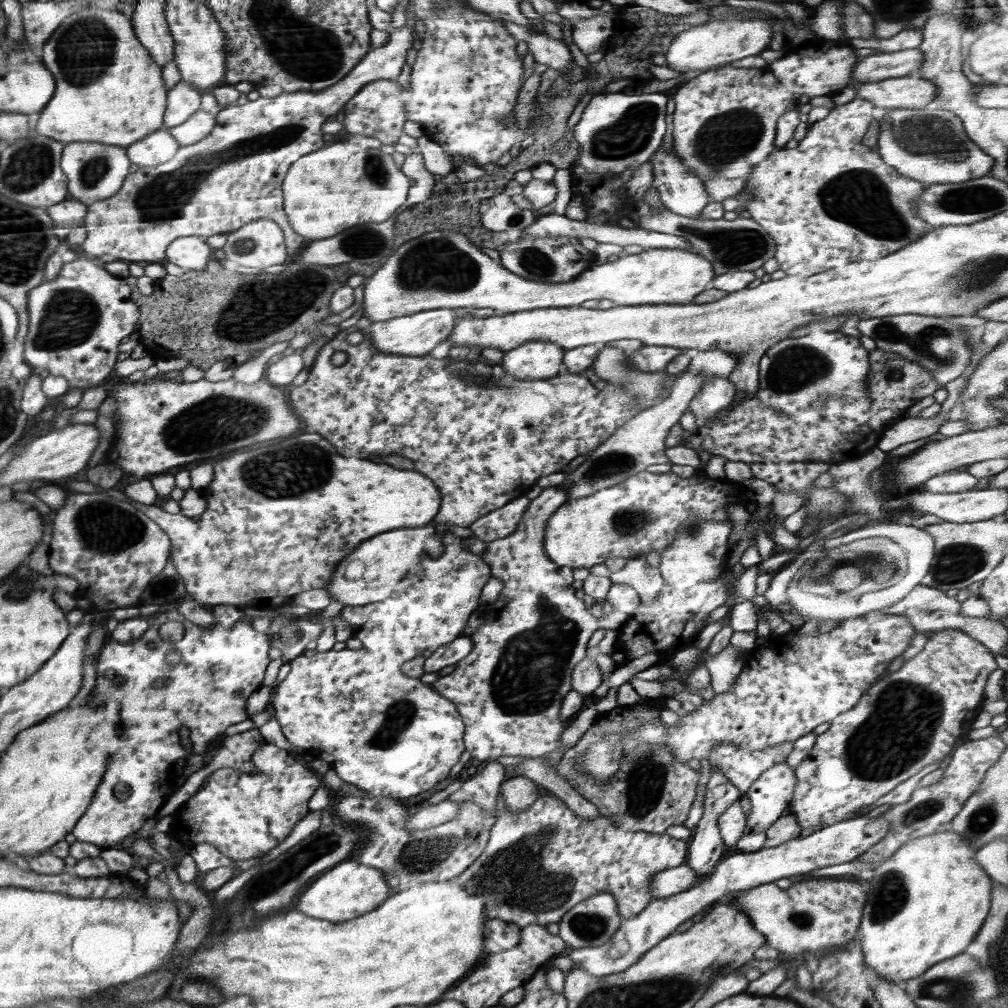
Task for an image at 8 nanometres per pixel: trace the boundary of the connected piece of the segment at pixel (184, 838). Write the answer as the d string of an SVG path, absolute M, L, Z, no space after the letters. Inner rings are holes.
M271 743L259 746L251 762L258 772L246 773L226 767L210 774L208 780L203 781L206 788L200 788L174 812L174 828L170 827L166 833L188 848L211 844L234 860L262 858L286 840L296 823L311 813L308 800L322 781L309 765L300 764L288 750Z

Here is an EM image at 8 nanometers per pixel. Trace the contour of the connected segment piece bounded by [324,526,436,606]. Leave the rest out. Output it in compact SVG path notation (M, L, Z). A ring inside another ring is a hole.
M422 526L414 530L390 530L365 540L350 556L339 562L324 589L330 592L332 601L343 602L345 606L364 606L388 598L397 589L399 580L416 566L424 552L426 538L430 538L434 532L434 526Z

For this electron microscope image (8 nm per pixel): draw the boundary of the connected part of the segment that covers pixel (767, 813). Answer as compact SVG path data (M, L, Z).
M785 763L766 770L746 792L752 809L746 819L743 835L764 834L789 808L795 789L795 773Z

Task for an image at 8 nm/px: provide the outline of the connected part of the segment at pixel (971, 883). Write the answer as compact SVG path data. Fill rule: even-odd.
M945 827L938 830L936 833L918 837L904 843L892 856L889 856L886 860L877 863L873 871L866 876L867 897L866 904L863 908L863 915L859 926L859 934L862 934L862 954L863 965L870 972L874 972L876 977L886 980L886 982L892 982L898 984L898 982L909 981L910 978L918 978L922 974L926 973L934 964L943 962L943 960L952 958L959 955L963 950L974 940L974 937L978 934L980 927L988 916L988 910L991 906L990 898L990 880L985 870L982 870L981 866L978 866L978 862L974 860L976 849L971 847L971 842L954 831L948 831Z

